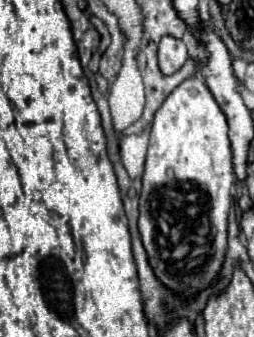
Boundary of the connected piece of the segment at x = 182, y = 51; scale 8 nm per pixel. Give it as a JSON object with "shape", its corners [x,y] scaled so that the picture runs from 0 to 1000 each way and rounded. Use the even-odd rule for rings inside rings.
{"shape":[[[650,110],[626,128],[626,205],[642,223],[673,223],[713,205],[713,193],[736,181],[736,145],[713,116]]]}

